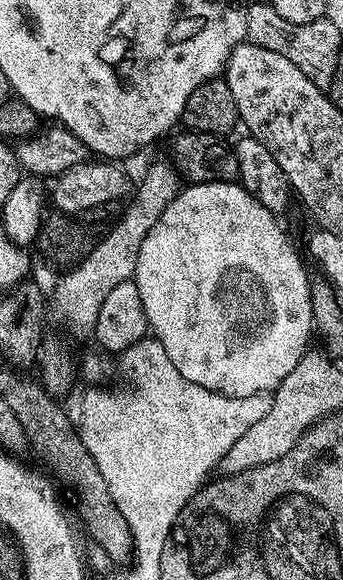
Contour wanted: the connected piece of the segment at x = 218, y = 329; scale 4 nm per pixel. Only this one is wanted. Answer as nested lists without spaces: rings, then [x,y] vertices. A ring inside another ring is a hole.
[[[210,182],[209,184],[193,184],[181,187],[180,192],[162,210],[158,222],[150,226],[150,234],[142,238],[142,246],[138,250],[138,262],[136,263],[136,275],[134,282],[138,286],[138,298],[142,298],[142,310],[148,319],[148,327],[151,335],[158,342],[162,342],[162,350],[166,350],[166,358],[174,362],[174,367],[182,378],[194,382],[194,386],[202,386],[214,394],[222,394],[230,398],[250,398],[251,396],[263,396],[276,391],[282,378],[298,366],[298,362],[309,351],[308,344],[314,337],[314,325],[312,322],[312,284],[308,280],[308,272],[304,269],[304,262],[296,253],[290,237],[284,233],[284,228],[279,224],[277,213],[266,210],[258,198],[254,198],[244,189],[243,184],[233,182],[223,184]]]

